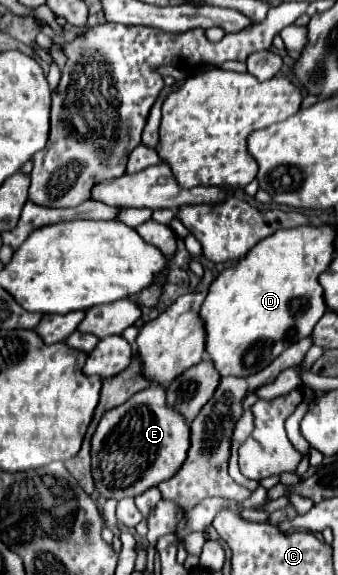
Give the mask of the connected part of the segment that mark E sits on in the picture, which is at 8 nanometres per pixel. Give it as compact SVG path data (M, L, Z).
M150 385L126 403L104 413L92 437L92 479L104 499L124 499L170 479L186 459L190 431L180 413L166 407L164 387Z

